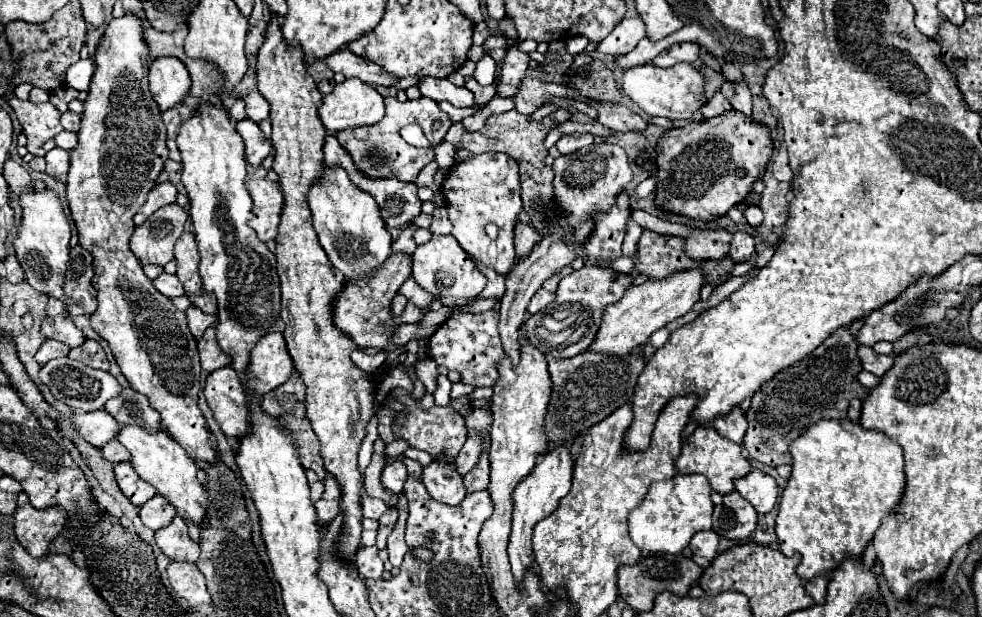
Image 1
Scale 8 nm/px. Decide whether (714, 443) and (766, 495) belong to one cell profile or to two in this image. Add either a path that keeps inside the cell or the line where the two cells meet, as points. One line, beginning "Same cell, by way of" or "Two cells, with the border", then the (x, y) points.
Two cells, with the border (734, 490), (734, 482), (738, 478), (743, 478), (744, 476), (746, 476), (746, 474), (749, 474), (751, 470)

